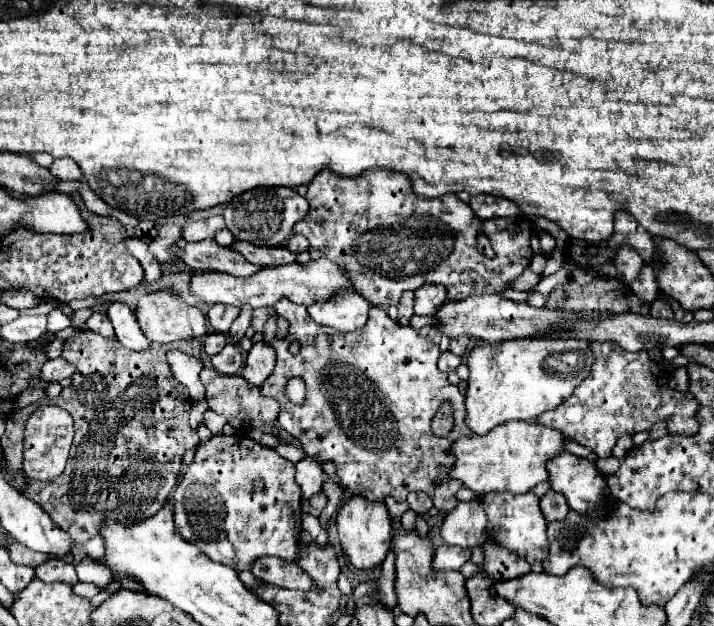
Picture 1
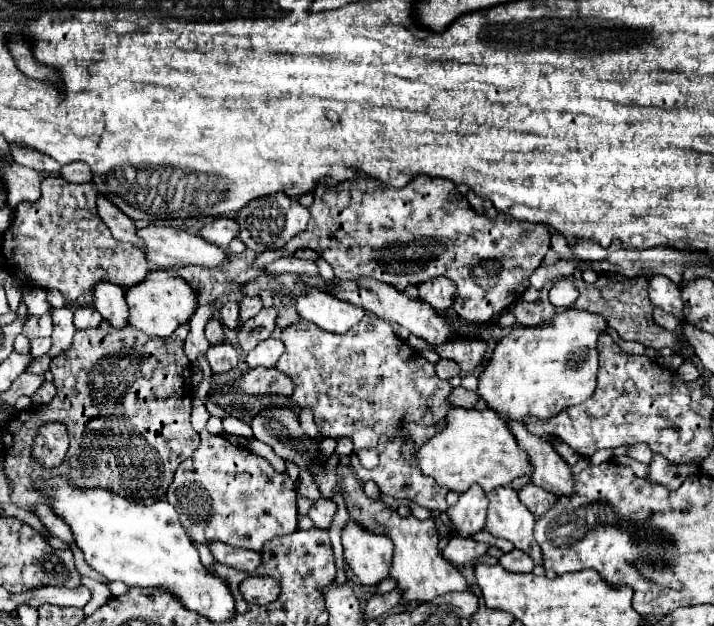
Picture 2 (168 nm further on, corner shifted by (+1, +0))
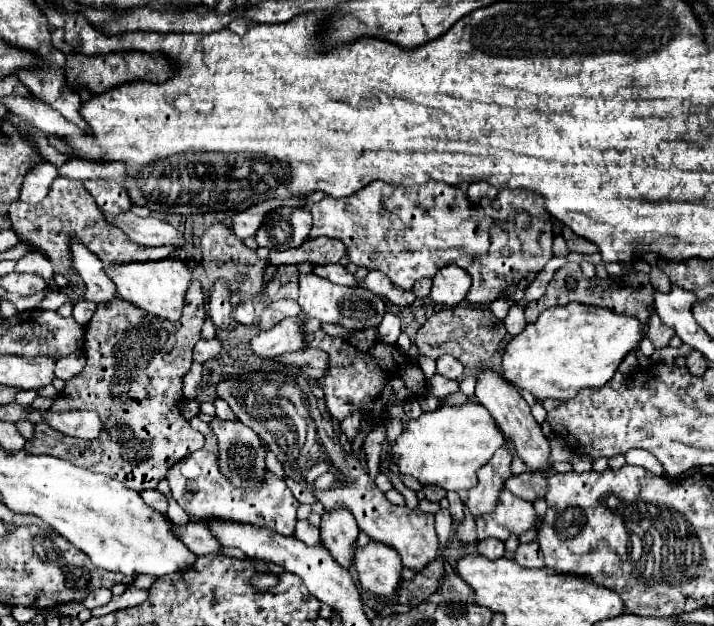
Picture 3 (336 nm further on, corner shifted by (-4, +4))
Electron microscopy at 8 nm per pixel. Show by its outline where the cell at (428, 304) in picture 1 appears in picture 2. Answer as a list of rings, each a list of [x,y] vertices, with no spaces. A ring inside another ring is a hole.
[[[434,277],[434,279],[424,281],[422,285],[418,285],[420,299],[430,303],[436,311],[444,311],[452,305],[454,289],[456,289],[456,285],[446,277]]]

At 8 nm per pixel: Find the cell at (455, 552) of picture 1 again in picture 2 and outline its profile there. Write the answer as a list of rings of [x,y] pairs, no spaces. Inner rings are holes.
[[[450,537],[446,549],[444,549],[444,557],[454,563],[456,567],[466,565],[468,561],[480,557],[486,553],[490,545],[488,543],[478,543],[474,539],[462,539],[462,537]]]

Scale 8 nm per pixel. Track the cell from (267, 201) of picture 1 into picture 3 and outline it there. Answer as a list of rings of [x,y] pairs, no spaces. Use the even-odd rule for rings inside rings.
[[[277,209],[265,219],[255,239],[259,247],[285,251],[301,247],[311,231],[311,225],[311,213],[307,209]]]

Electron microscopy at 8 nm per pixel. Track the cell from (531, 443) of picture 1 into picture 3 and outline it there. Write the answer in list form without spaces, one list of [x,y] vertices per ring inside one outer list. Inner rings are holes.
[[[475,401],[463,405],[441,405],[435,411],[423,411],[417,419],[409,419],[403,433],[391,447],[391,461],[399,467],[399,475],[411,475],[421,485],[435,485],[445,491],[467,493],[477,485],[477,469],[505,443],[503,433],[491,421],[487,409]]]

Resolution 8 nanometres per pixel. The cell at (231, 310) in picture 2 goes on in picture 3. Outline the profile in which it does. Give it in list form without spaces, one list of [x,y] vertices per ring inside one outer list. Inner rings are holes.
[[[241,301],[235,309],[235,319],[241,323],[241,325],[251,325],[255,321],[255,307],[253,307],[253,301]]]

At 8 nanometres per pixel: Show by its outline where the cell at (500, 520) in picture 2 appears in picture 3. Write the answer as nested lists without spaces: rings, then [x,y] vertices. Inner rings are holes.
[[[503,489],[495,511],[477,517],[477,535],[479,539],[495,537],[505,541],[509,535],[521,535],[529,531],[535,517],[535,509],[529,501],[519,499]]]

